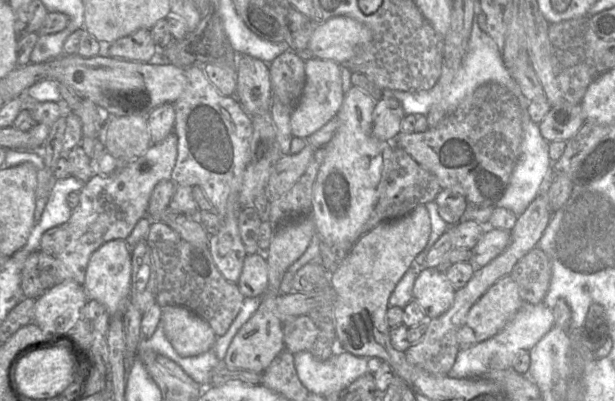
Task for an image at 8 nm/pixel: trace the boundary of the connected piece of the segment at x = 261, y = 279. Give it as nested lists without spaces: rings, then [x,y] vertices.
[[[259,254],[245,257],[242,272],[237,282],[245,298],[261,297],[268,286],[268,265]]]

